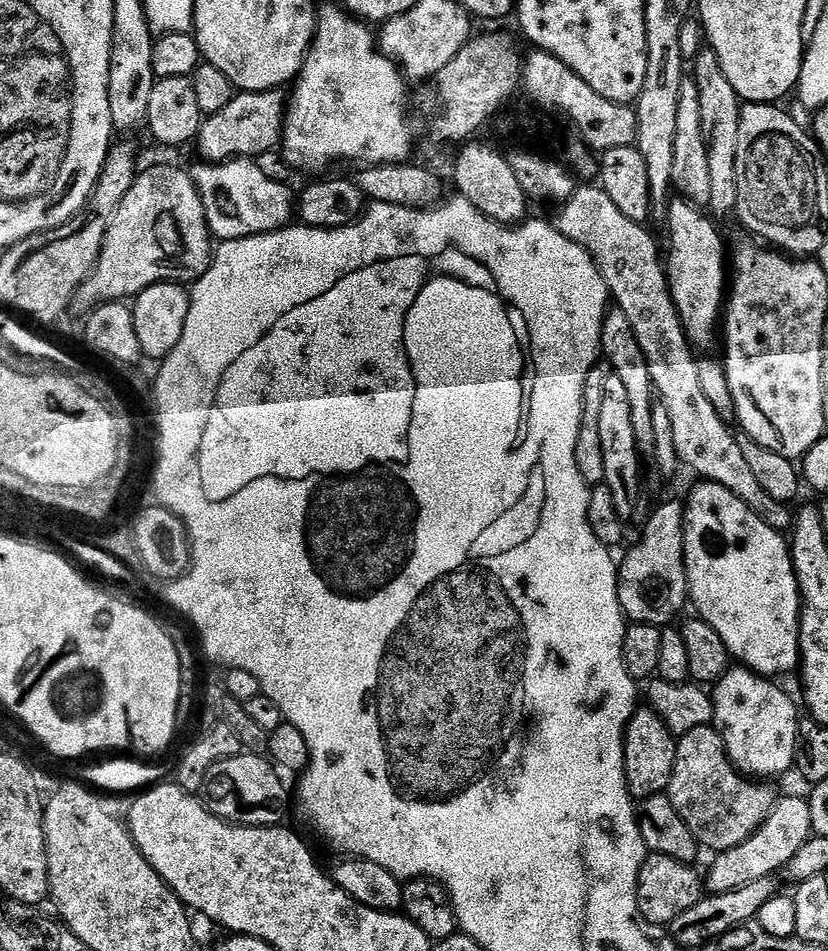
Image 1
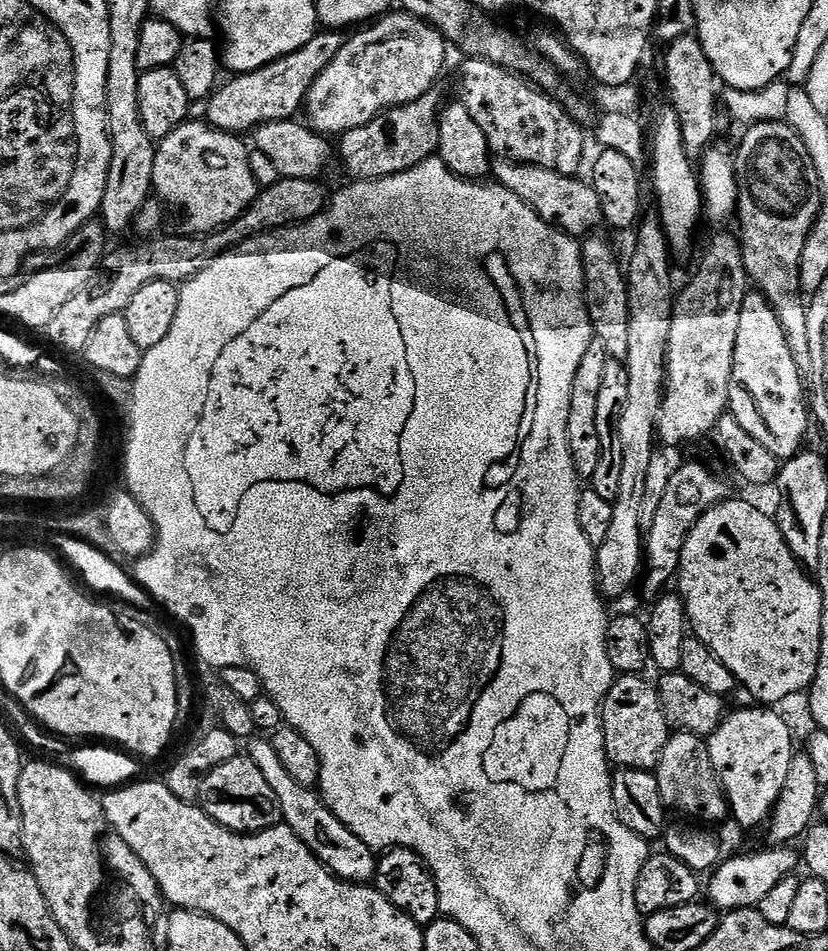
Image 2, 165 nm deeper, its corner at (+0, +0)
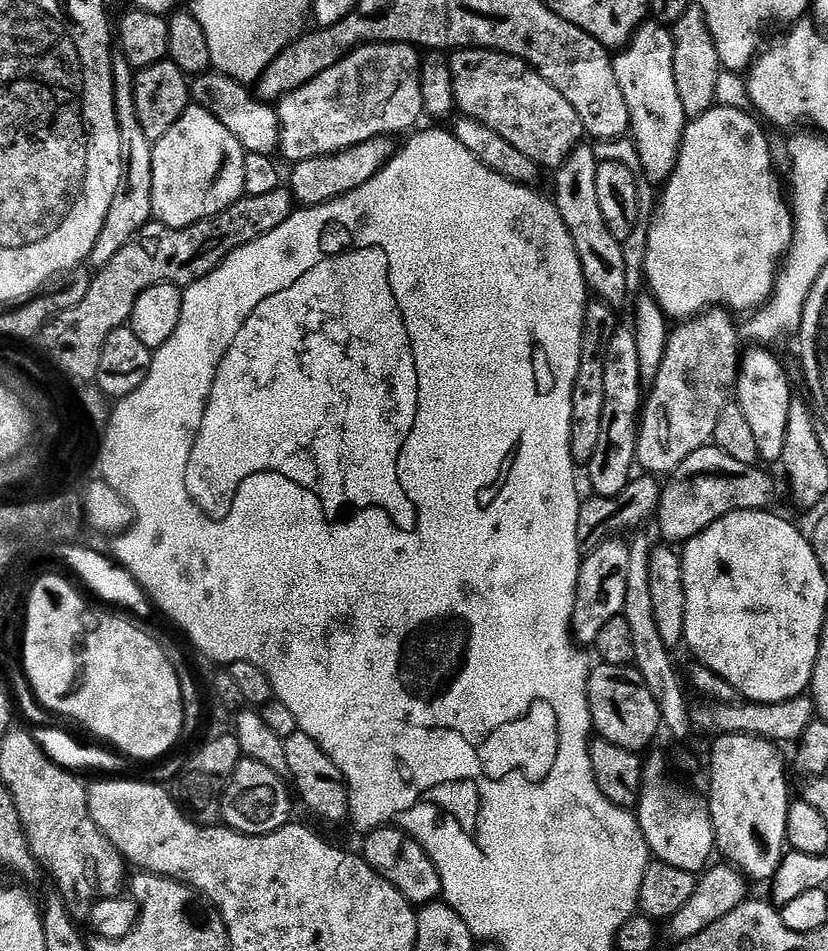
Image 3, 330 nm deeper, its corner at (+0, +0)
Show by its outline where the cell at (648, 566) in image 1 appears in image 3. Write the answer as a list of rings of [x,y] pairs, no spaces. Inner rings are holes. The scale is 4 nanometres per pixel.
[[[715,446],[699,448],[694,454],[690,454],[690,458],[686,458],[683,471],[672,478],[677,480],[670,481],[668,485],[665,483],[660,494],[658,521],[660,520],[661,534],[668,539],[665,541],[680,546],[702,534],[702,530],[706,530],[724,516],[735,512],[762,512],[771,509],[772,503],[776,500],[776,480],[762,469],[760,466],[738,462],[735,458],[730,458],[730,454]]]

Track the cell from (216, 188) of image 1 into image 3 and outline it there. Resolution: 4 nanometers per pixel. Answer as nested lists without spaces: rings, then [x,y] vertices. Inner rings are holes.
[[[188,107],[152,146],[152,214],[171,228],[189,228],[217,216],[244,196],[244,147],[206,110]]]

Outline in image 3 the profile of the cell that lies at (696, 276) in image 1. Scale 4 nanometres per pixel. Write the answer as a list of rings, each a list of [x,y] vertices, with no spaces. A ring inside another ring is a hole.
[[[655,22],[641,24],[626,47],[615,53],[612,65],[614,78],[618,78],[618,86],[622,86],[622,94],[630,110],[630,136],[636,139],[639,171],[648,175],[650,183],[663,185],[676,168],[686,127],[682,98],[678,98],[678,86],[674,82],[674,42],[671,31]]]

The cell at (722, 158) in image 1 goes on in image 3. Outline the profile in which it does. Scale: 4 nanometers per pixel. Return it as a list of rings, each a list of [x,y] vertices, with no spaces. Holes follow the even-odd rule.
[[[713,310],[671,329],[662,366],[642,409],[636,462],[648,471],[645,473],[675,473],[683,469],[690,454],[713,443],[718,418],[733,399],[736,377],[740,374],[740,332],[732,320],[733,313]]]

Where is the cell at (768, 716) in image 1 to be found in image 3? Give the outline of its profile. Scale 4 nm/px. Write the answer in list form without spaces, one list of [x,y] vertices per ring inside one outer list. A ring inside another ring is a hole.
[[[717,736],[712,748],[712,781],[708,784],[708,796],[706,795],[706,803],[710,810],[710,818],[714,826],[714,834],[716,835],[716,848],[725,856],[727,863],[735,867],[736,871],[743,874],[749,881],[764,880],[770,882],[778,874],[780,863],[784,861],[786,855],[786,845],[788,835],[786,834],[786,818],[788,817],[788,806],[790,803],[790,795],[788,796],[788,776],[784,773],[784,760],[780,757],[781,749],[773,744],[770,740],[763,740],[757,736]]]

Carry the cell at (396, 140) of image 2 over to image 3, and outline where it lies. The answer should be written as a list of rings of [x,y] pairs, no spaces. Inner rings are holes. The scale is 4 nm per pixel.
[[[379,136],[370,142],[336,152],[332,156],[319,156],[293,163],[292,184],[290,183],[293,201],[297,205],[313,208],[358,190],[366,182],[370,182],[370,178],[374,178],[374,174],[381,172],[392,161],[392,157],[397,155],[396,143],[391,136]]]

